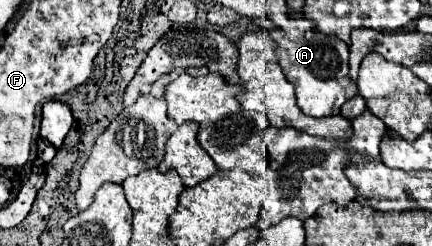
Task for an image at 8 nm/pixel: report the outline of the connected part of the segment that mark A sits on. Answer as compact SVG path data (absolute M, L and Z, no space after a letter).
M293 18L289 28L273 28L269 36L277 42L279 64L295 86L297 106L307 116L327 118L339 114L341 106L357 94L357 86L349 76L349 46L335 36L319 32L307 18Z

